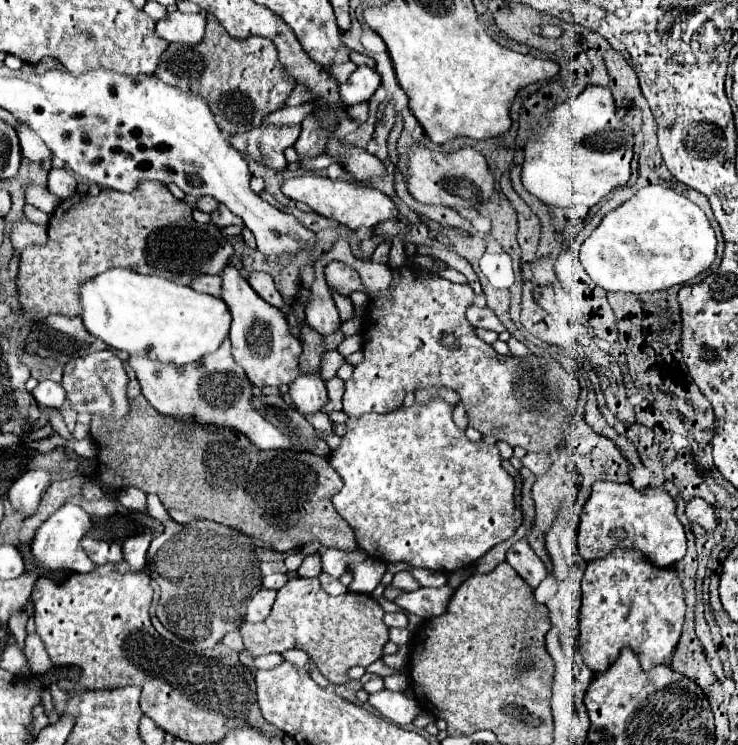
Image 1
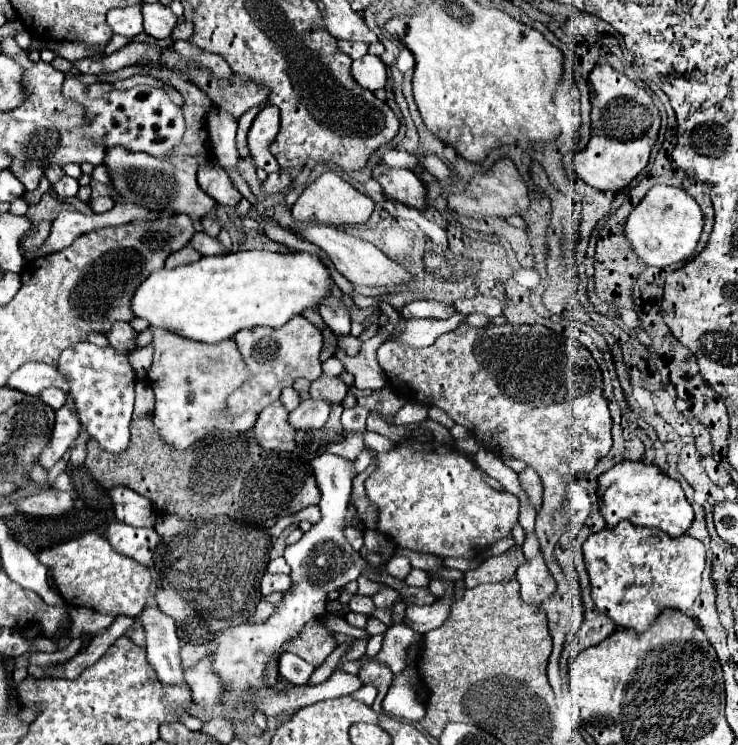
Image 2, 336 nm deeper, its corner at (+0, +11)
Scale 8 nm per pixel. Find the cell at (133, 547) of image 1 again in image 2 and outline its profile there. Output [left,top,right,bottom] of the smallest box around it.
[108,485,156,527]

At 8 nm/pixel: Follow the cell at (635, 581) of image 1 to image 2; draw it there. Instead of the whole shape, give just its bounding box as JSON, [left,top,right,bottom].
[584,521,706,631]

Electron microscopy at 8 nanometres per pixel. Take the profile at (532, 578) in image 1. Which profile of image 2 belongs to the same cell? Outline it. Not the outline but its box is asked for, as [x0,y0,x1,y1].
[516,555,556,605]

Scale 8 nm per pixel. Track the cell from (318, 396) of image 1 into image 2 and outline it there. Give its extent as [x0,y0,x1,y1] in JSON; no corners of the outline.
[288,399,330,429]

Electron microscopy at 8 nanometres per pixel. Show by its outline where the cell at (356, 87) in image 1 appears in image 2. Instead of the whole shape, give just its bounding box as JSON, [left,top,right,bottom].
[350,53,388,91]

